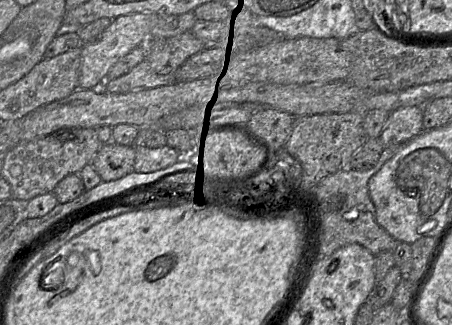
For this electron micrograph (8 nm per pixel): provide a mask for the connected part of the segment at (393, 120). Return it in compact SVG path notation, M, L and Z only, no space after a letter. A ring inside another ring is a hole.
M405 106L390 112L379 139L384 145L402 146L423 131L423 106Z

